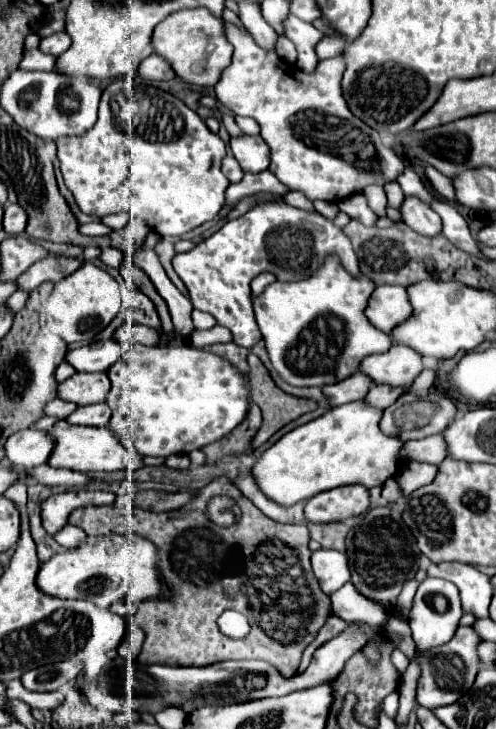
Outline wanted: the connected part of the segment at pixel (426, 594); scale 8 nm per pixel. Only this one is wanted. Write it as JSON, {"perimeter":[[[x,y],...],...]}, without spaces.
{"perimeter":[[[425,578],[415,594],[411,614],[409,614],[409,626],[411,626],[417,654],[423,654],[435,646],[443,646],[443,642],[449,642],[459,626],[461,614],[463,612],[461,612],[461,602],[459,602],[459,590],[447,580]]]}

